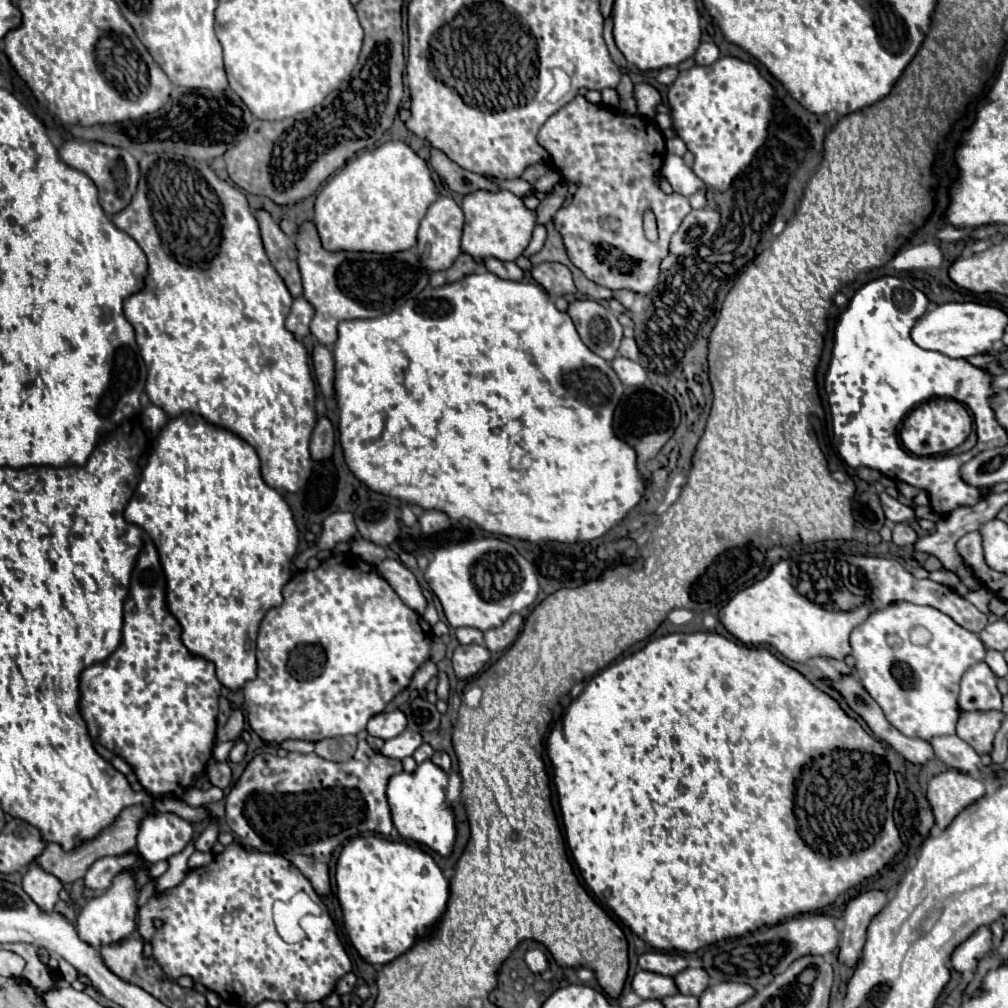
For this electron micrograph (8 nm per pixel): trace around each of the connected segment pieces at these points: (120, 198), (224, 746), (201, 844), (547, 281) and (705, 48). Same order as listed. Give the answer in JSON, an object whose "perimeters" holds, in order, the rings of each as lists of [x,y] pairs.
{"perimeters":[[[[66,141],[66,143],[62,143],[60,157],[70,167],[86,173],[94,181],[94,185],[98,187],[98,193],[100,193],[100,205],[108,215],[116,215],[130,205],[130,201],[138,189],[140,169],[138,169],[138,161],[126,149],[110,147],[110,145],[96,143],[96,141]]],[[[234,741],[216,743],[213,749],[213,757],[216,762],[226,762],[229,758],[229,753],[234,746]]],[[[211,817],[208,826],[194,843],[195,849],[200,852],[211,851],[214,843],[217,841],[218,837],[218,825],[217,818]]],[[[540,263],[532,269],[532,277],[552,295],[574,295],[576,287],[572,281],[572,273],[560,263]]],[[[700,43],[696,49],[696,55],[694,55],[694,61],[696,61],[696,65],[712,65],[718,59],[718,55],[720,55],[720,51],[714,43]]]]}

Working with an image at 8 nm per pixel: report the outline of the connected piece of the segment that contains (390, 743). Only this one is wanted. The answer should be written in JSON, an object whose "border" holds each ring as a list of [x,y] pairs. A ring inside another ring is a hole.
{"border":[[[405,730],[398,737],[388,739],[384,743],[384,747],[382,747],[380,753],[386,755],[386,757],[392,757],[392,759],[404,759],[404,757],[410,757],[418,749],[418,745],[422,745],[422,743],[424,741],[422,741],[422,735],[420,733]]]}

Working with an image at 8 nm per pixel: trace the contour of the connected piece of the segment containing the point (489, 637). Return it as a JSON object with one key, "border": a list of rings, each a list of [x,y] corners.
{"border":[[[512,615],[502,627],[496,627],[496,629],[490,629],[484,633],[484,641],[486,641],[486,649],[490,649],[490,653],[502,653],[504,649],[508,649],[520,629],[522,629],[522,623],[524,623],[524,617],[522,615]]]}

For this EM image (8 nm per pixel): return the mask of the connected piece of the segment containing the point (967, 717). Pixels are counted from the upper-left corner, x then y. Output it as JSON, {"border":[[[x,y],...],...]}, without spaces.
{"border":[[[966,711],[958,719],[956,735],[972,745],[978,755],[988,755],[1002,717],[1002,711]]]}

